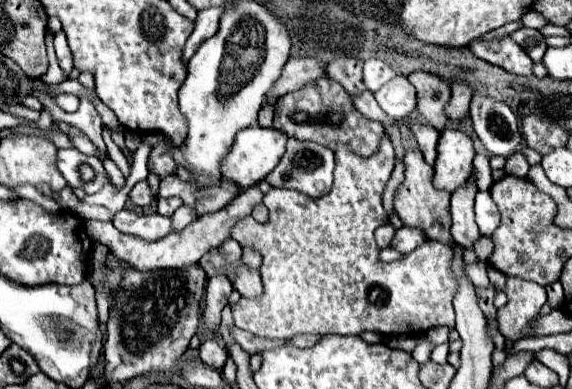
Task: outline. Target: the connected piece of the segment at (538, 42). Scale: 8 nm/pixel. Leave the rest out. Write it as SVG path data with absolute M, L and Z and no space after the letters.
M522 27L522 29L514 31L510 37L530 55L530 59L532 59L534 63L538 63L538 61L544 57L544 53L546 53L546 43L544 43L544 35L542 35L540 31Z

